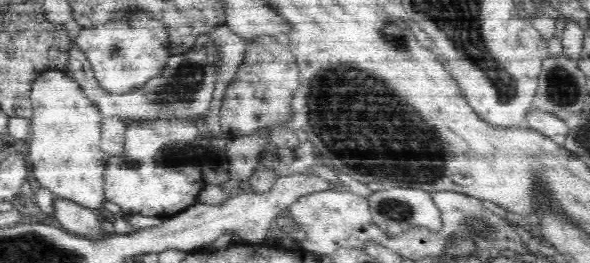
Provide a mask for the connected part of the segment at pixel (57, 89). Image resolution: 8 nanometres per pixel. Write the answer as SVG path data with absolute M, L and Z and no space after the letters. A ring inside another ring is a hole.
M51 69L51 71L45 71L32 83L32 90L30 93L30 100L33 106L33 117L30 119L30 136L28 137L28 156L29 161L33 164L31 166L31 175L36 178L38 184L45 188L46 191L53 192L53 195L58 199L71 200L75 204L91 208L92 210L99 211L103 214L103 202L106 200L104 196L104 173L105 165L109 163L109 159L105 159L103 150L100 146L101 141L101 119L102 115L98 105L95 105L81 89L81 86L73 79L69 73L58 71L58 69Z

